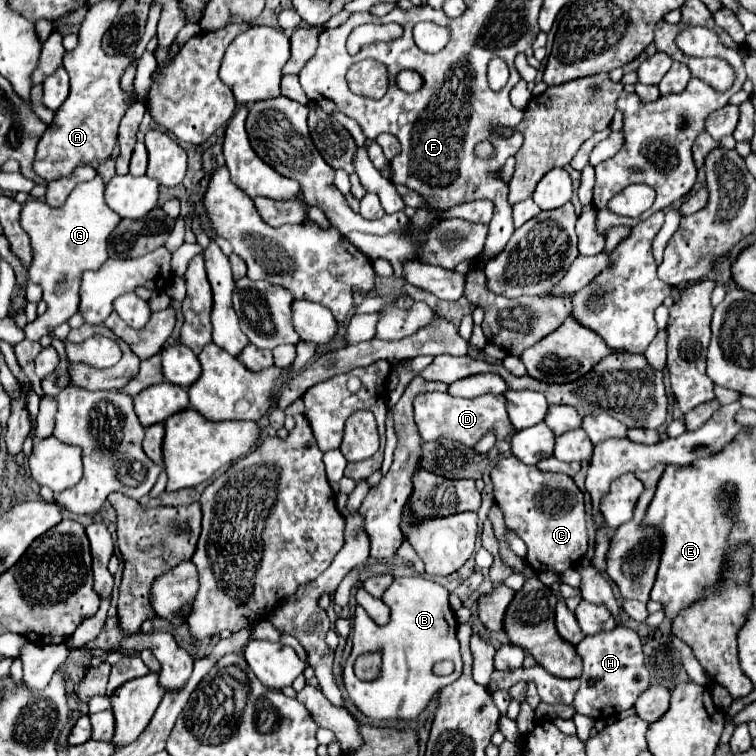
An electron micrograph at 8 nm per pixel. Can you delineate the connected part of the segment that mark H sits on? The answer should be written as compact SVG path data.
M615 626L613 630L583 638L575 650L583 660L583 672L579 676L581 686L573 700L575 712L593 720L607 720L621 710L633 708L639 694L647 690L649 670L645 668L645 654L635 630L627 626Z

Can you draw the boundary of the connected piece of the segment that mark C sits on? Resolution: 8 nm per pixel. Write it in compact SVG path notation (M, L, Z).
M517 456L501 458L491 472L495 502L499 504L507 528L515 530L527 546L527 564L537 574L553 570L563 574L577 566L587 552L587 514L583 494L567 474L541 472L537 466L523 464Z

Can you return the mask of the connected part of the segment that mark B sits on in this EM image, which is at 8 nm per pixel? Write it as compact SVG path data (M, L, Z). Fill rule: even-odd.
M395 578L385 590L391 608L391 622L379 628L357 604L353 616L353 648L343 666L343 684L349 700L371 720L415 720L429 700L447 684L461 676L461 652L457 642L457 618L449 606L449 592L427 578ZM379 652L383 656L383 674L375 682L361 682L353 674L353 664L361 654ZM439 660L453 660L455 672L439 678L431 672Z

